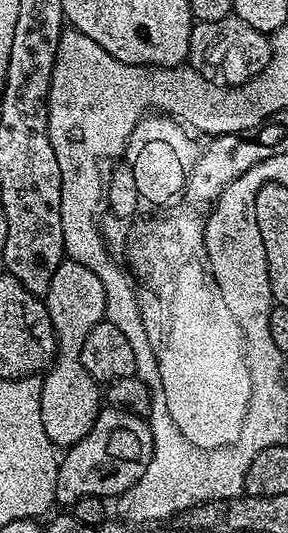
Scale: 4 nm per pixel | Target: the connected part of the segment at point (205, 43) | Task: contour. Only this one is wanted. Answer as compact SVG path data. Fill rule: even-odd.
M234 16L225 20L195 22L187 53L190 69L218 86L243 86L271 63L271 39L257 28L249 28Z

